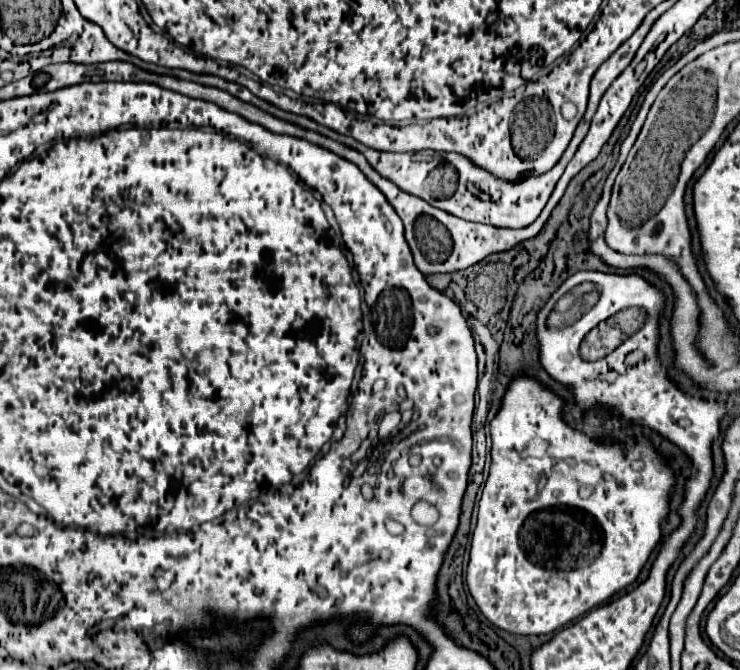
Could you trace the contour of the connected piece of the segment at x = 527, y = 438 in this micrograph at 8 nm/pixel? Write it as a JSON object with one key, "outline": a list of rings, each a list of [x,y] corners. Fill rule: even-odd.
{"outline":[[[516,376],[512,380],[504,400],[502,400],[500,412],[494,416],[494,420],[490,424],[490,432],[492,432],[490,474],[488,474],[488,480],[486,480],[484,490],[482,490],[480,508],[478,508],[478,524],[476,524],[476,530],[472,534],[470,562],[468,562],[468,570],[466,570],[466,586],[468,586],[470,596],[476,602],[478,610],[486,616],[486,620],[492,622],[494,626],[502,628],[502,630],[508,630],[508,632],[514,632],[514,634],[552,634],[558,628],[562,628],[564,624],[584,616],[586,612],[590,612],[592,608],[596,608],[598,604],[606,602],[610,596],[614,596],[616,592],[620,592],[622,588],[632,584],[638,578],[642,566],[648,562],[650,552],[662,540],[660,524],[668,514],[668,498],[670,498],[670,492],[672,492],[672,486],[674,486],[672,470],[658,456],[658,452],[650,446],[650,442],[636,442],[634,446],[628,446],[628,444],[612,444],[612,446],[596,444],[590,438],[586,438],[582,432],[576,432],[576,430],[568,428],[568,424],[564,424],[564,420],[560,418],[562,408],[564,408],[564,402],[556,394],[546,390],[538,380],[528,378],[528,376]],[[536,444],[542,444],[542,448],[546,452],[536,454],[534,452]],[[630,454],[644,460],[642,470],[638,470],[638,472],[630,470],[628,460],[626,460]],[[542,474],[546,474],[548,480],[540,488],[538,478]]]}

